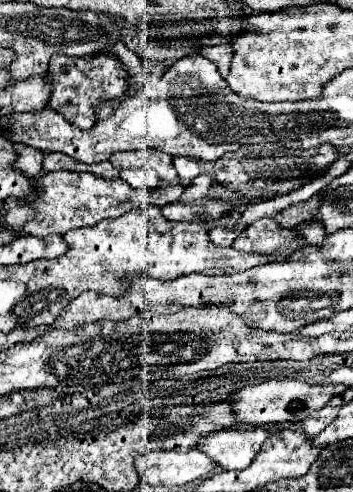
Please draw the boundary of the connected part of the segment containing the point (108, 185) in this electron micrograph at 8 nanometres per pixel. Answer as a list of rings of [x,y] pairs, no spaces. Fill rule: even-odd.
[[[53,171],[43,175],[37,181],[37,187],[43,187],[43,197],[37,199],[33,203],[35,219],[27,221],[27,233],[29,235],[65,235],[69,229],[77,229],[77,227],[87,227],[87,225],[95,225],[99,219],[109,219],[109,217],[119,217],[127,211],[131,211],[135,205],[137,207],[145,207],[145,205],[167,205],[173,203],[185,183],[181,179],[173,181],[173,183],[159,183],[159,189],[155,193],[147,193],[145,189],[133,189],[129,187],[123,179],[103,179],[97,177],[93,173],[75,173],[75,171]]]

